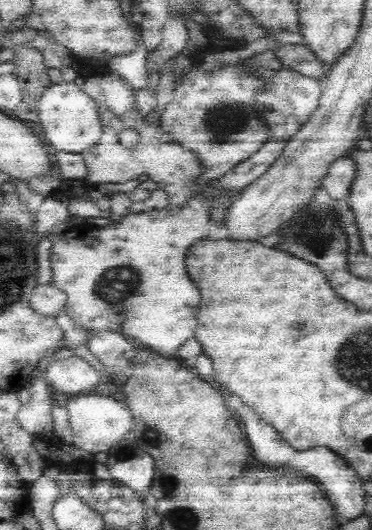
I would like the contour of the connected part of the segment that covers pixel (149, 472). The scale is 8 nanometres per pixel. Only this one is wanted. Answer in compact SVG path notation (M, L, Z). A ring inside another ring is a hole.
M141 448L135 450L133 458L119 461L108 468L113 480L119 485L125 485L137 492L147 492L153 484L153 458Z

